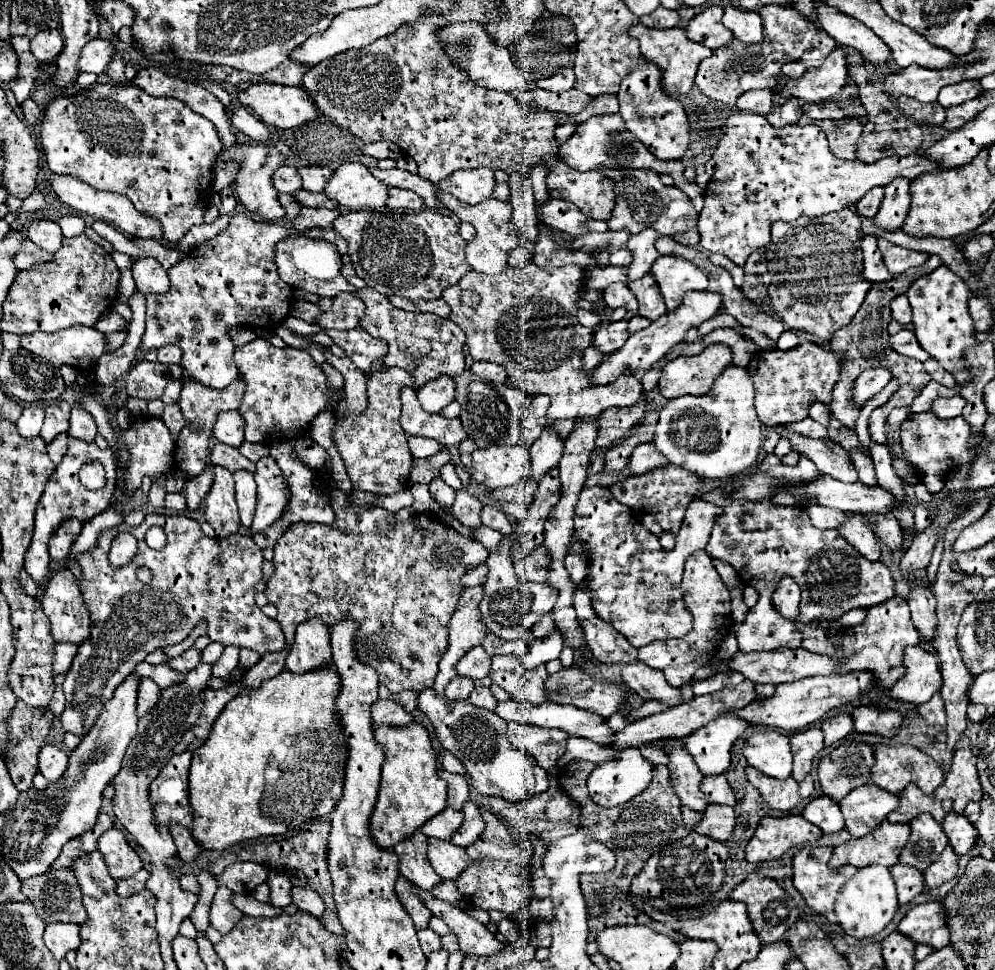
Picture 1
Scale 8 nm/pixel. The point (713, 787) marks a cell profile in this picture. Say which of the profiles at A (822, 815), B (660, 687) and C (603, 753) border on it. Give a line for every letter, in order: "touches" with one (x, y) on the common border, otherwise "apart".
A: apart
B: apart
C: apart

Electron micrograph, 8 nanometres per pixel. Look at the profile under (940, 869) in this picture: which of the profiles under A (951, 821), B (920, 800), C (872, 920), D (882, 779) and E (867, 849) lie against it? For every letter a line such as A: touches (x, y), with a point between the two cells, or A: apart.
A: touches (953, 849)
B: apart
C: apart
D: apart
E: apart

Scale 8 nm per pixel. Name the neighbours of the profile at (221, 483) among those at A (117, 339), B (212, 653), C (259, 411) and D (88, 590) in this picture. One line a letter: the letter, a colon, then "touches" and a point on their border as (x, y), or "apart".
A: apart
B: apart
C: apart
D: touches (225, 536)

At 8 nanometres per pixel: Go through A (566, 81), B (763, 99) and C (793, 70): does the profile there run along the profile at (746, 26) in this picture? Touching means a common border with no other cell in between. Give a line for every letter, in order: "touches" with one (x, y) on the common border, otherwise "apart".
A: apart
B: apart
C: apart

